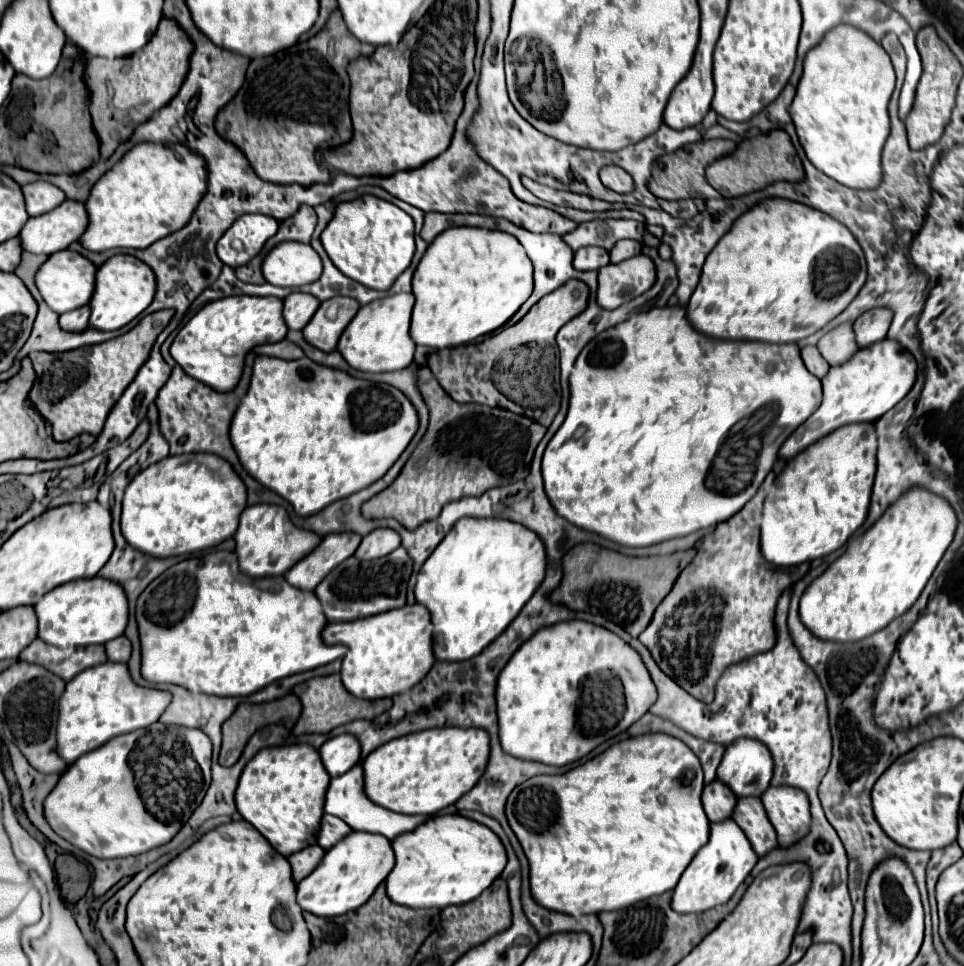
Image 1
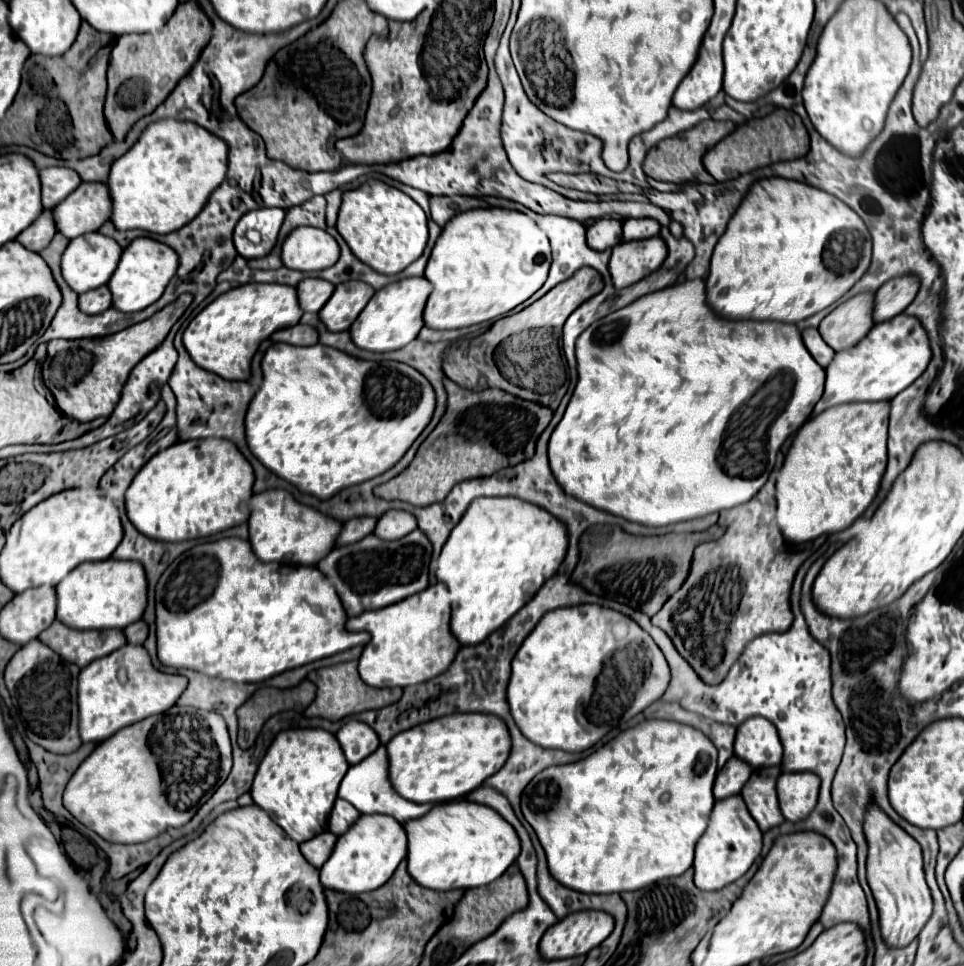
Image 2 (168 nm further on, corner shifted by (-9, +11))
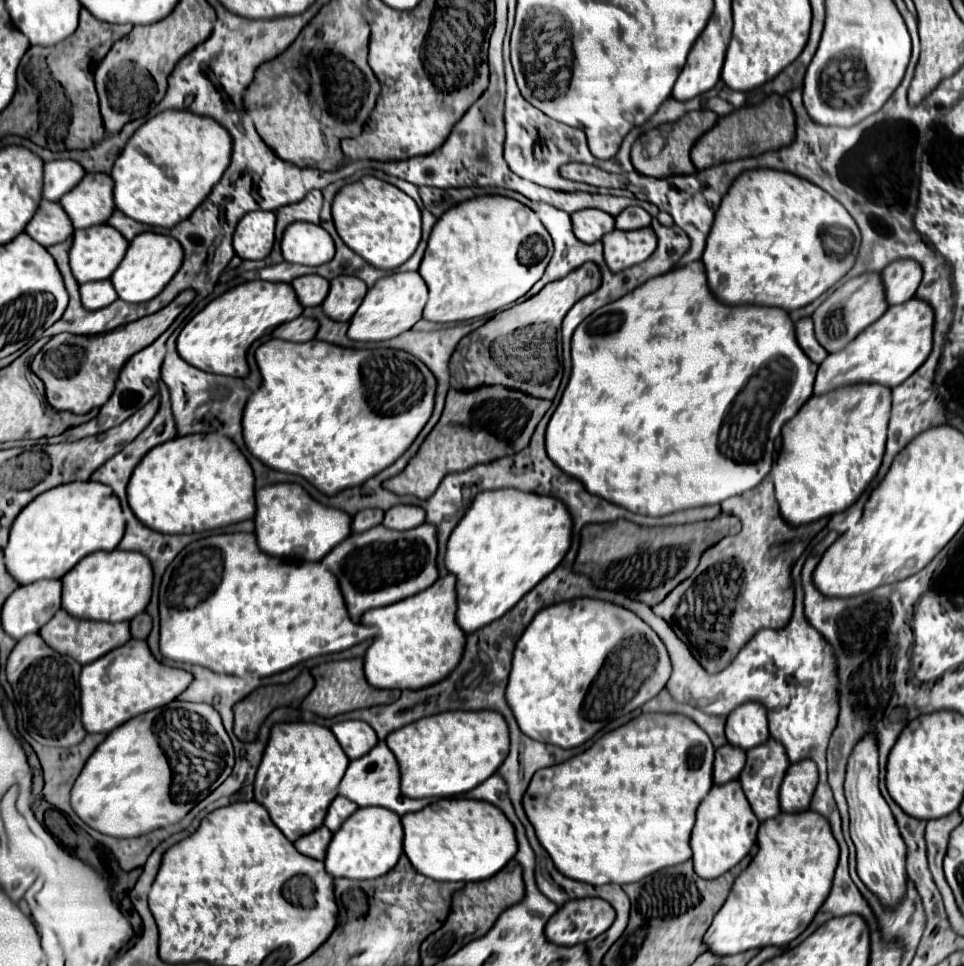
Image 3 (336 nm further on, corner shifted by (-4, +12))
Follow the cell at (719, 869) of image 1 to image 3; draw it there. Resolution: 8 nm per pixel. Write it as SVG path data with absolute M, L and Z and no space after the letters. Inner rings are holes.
M731 780L727 784L715 784L709 790L709 796L703 798L703 802L697 808L697 822L691 832L691 848L693 848L693 864L695 872L701 878L717 878L731 870L755 844L759 830L759 820L753 814L741 782Z

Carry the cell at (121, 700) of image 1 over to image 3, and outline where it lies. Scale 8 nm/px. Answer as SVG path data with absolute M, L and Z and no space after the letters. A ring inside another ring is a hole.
M129 640L107 656L83 666L81 672L81 720L87 732L111 732L137 714L173 702L193 682L193 674L157 662L145 640Z

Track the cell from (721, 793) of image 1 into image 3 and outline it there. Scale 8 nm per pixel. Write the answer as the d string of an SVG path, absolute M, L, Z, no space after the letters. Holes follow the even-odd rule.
M723 744L715 750L715 764L713 764L713 782L725 784L729 780L739 778L739 772L745 764L745 750L733 744Z

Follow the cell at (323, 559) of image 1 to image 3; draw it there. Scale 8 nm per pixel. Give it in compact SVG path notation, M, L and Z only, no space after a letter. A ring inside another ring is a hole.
M367 508L367 510L357 512L353 518L353 532L365 532L365 530L381 524L383 516L385 516L385 512L379 508Z

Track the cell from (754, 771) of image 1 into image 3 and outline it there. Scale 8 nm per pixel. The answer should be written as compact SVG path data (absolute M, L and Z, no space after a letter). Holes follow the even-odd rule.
M749 702L735 708L735 712L727 716L725 736L729 744L735 744L745 750L753 748L753 744L761 744L769 738L767 710L759 702Z

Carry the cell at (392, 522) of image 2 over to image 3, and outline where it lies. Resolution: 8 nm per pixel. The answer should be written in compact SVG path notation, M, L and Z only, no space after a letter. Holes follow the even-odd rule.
M399 504L385 512L383 526L391 530L411 530L425 522L425 510L421 506L405 506Z

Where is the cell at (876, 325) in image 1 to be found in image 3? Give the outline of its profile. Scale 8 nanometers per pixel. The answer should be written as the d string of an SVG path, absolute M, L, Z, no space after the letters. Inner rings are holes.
M901 258L883 268L881 276L887 292L887 302L893 306L893 304L903 304L915 296L923 270L919 262L911 258Z

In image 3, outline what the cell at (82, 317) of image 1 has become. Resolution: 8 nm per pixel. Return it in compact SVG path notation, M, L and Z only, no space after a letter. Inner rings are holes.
M111 280L85 282L81 284L81 302L87 310L99 310L115 302L119 296L111 284Z

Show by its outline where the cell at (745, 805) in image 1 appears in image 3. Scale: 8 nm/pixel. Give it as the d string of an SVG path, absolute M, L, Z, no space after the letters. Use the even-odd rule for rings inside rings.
M769 738L767 742L755 746L755 748L749 748L747 750L747 762L745 762L745 768L743 772L739 774L739 780L741 780L741 786L743 786L743 792L755 812L755 816L763 822L771 816L777 816L779 814L779 786L783 782L783 776L789 768L789 758L785 754L785 748L783 744L779 744L777 740Z

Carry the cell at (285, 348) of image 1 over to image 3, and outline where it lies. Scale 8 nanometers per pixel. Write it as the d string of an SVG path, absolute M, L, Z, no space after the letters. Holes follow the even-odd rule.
M299 316L297 320L285 322L279 328L275 328L273 336L281 338L281 340L291 340L291 342L307 342L307 340L315 338L317 330L319 330L319 322L317 320Z

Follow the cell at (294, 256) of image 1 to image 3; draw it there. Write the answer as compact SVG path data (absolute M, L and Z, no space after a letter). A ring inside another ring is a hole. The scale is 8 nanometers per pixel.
M289 224L281 240L281 252L287 262L319 266L331 260L335 246L331 236L315 224Z

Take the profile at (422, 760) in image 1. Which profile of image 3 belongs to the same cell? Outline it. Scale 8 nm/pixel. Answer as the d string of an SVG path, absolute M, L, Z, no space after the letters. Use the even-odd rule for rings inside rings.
M453 710L407 724L391 732L385 742L399 762L405 796L447 798L473 790L497 772L509 754L509 728L505 718L493 710Z

